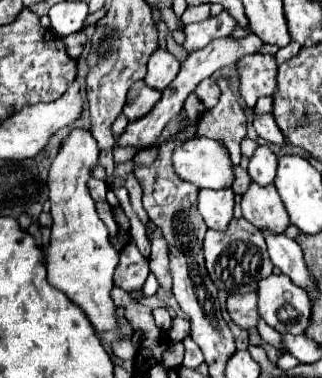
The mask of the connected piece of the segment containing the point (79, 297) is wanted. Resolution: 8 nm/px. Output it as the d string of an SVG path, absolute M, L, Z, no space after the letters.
M75 129L63 139L57 155L53 157L47 177L53 227L51 245L45 253L45 265L47 281L81 307L97 333L107 333L119 329L115 313L117 307L111 297L111 291L115 287L113 273L119 265L119 251L109 241L107 227L99 219L95 201L91 199L87 189L91 171L97 165L97 155L99 149L93 135L85 129Z

